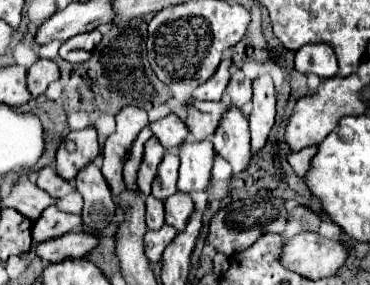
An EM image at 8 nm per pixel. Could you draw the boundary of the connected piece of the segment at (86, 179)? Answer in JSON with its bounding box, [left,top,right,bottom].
[76,163,114,229]

